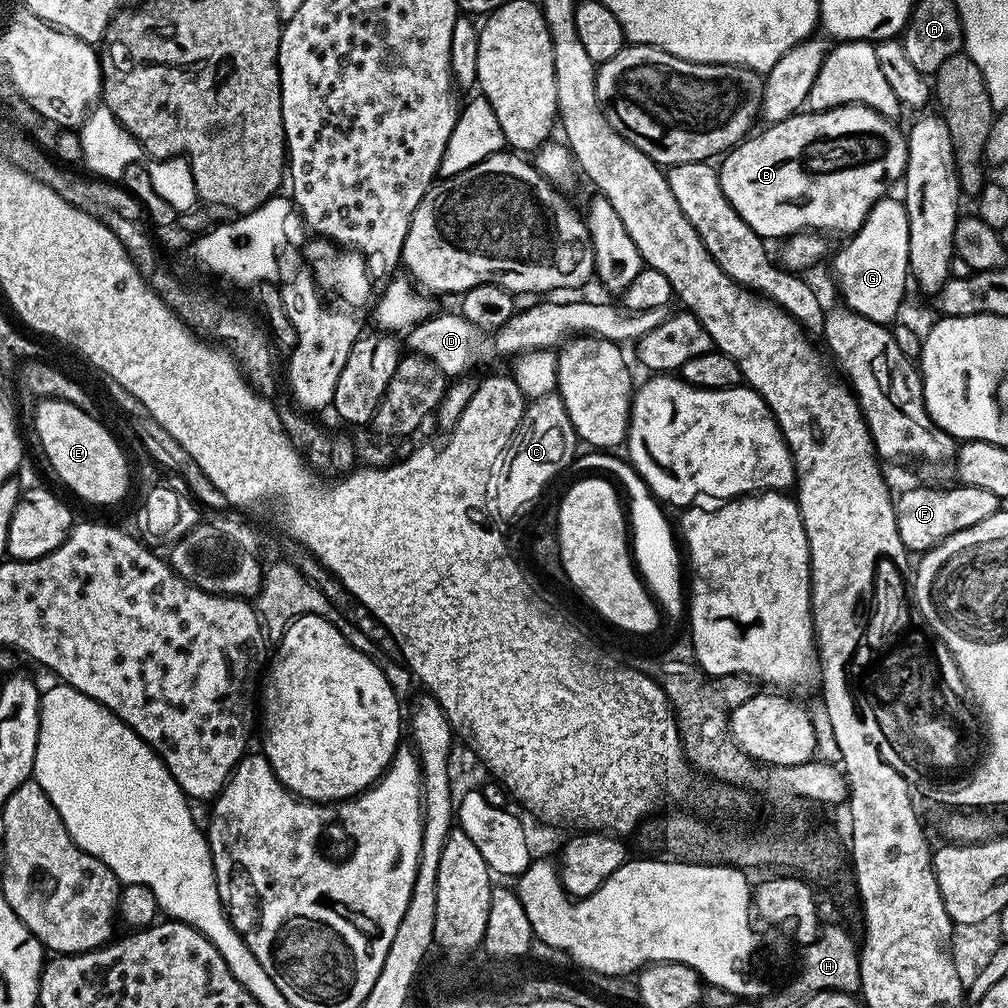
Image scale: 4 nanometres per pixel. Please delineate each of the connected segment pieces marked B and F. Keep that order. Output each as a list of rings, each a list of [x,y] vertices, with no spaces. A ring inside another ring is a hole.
[[[847,104],[825,112],[801,110],[777,124],[768,124],[765,132],[749,135],[719,161],[722,194],[761,238],[787,238],[809,230],[817,234],[857,232],[870,209],[891,193],[888,191],[892,184],[901,183],[908,138],[896,123],[895,119],[861,104]]]
[[[960,484],[955,486],[956,488],[932,487],[936,488],[908,488],[894,500],[898,538],[902,538],[905,548],[912,554],[929,552],[946,538],[950,538],[950,534],[958,534],[958,530],[970,530],[970,526],[986,522],[986,518],[990,518],[1002,508],[999,496],[990,494],[990,490],[982,490],[978,486]]]

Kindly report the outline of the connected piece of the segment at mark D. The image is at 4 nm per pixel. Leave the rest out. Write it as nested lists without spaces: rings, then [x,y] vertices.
[[[568,300],[565,304],[532,304],[525,312],[516,310],[509,320],[502,327],[492,332],[491,335],[480,328],[474,327],[466,317],[457,314],[455,311],[454,313],[444,312],[441,316],[432,314],[429,315],[428,319],[415,324],[413,328],[407,329],[408,344],[406,340],[406,348],[409,353],[430,358],[430,362],[434,362],[434,366],[438,366],[443,370],[445,376],[460,378],[467,373],[464,372],[467,368],[482,363],[492,351],[501,352],[502,355],[509,356],[509,358],[515,358],[522,352],[542,352],[559,349],[573,336],[597,336],[603,340],[613,340],[615,344],[624,346],[627,345],[627,340],[635,342],[642,339],[646,334],[650,334],[650,330],[654,330],[654,326],[662,326],[662,322],[666,322],[666,318],[670,314],[667,307],[631,312],[629,308],[625,308],[619,303],[616,304],[599,304],[596,300]]]

